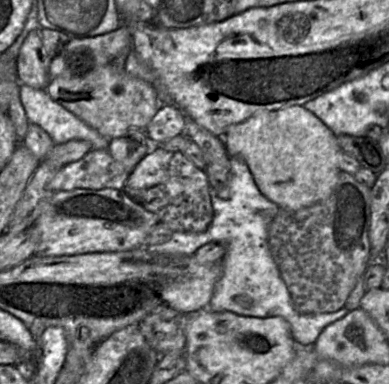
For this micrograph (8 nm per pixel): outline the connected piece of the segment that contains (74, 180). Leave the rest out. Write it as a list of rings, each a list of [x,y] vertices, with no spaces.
[[[108,149],[91,150],[78,161],[63,166],[50,183],[54,192],[75,189],[123,189],[134,169],[115,160]]]

